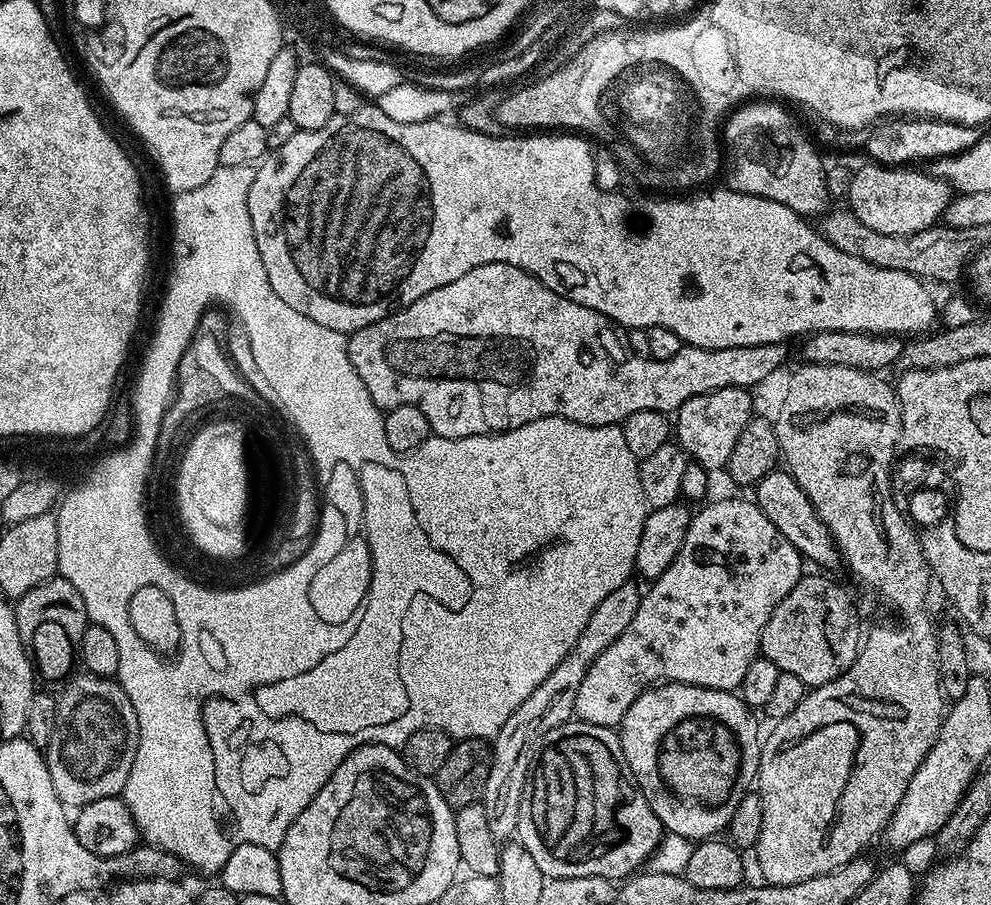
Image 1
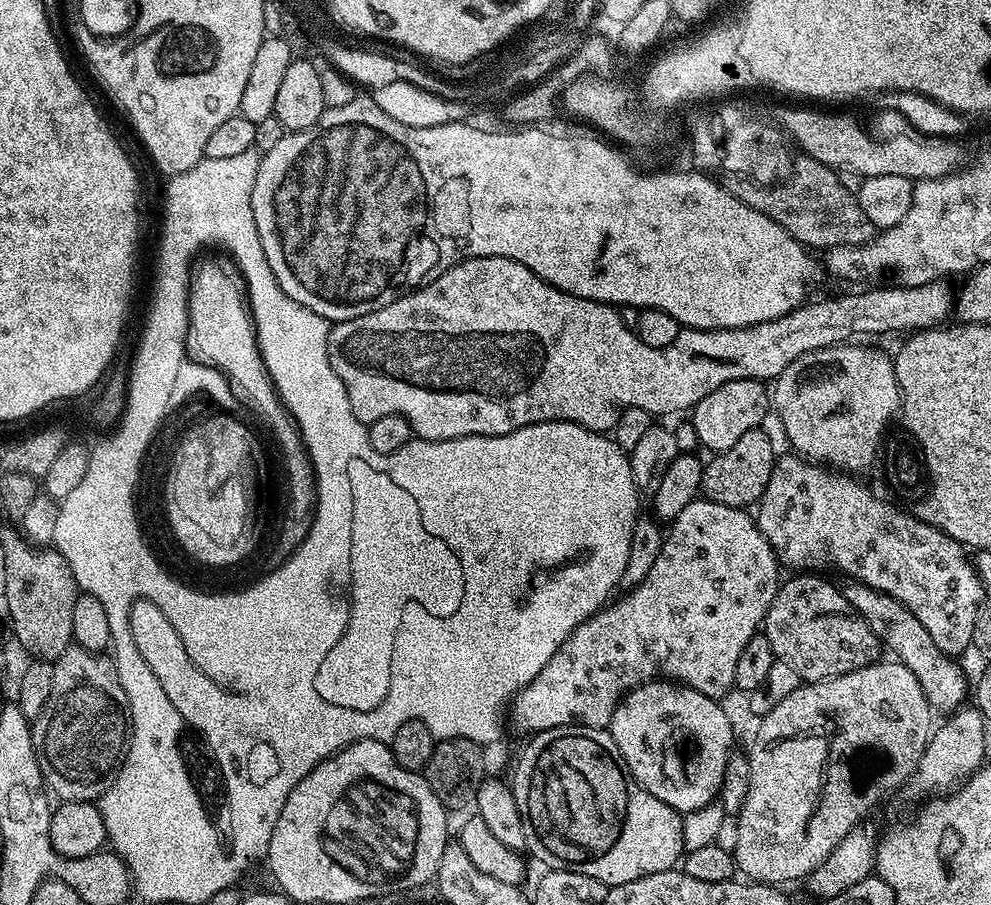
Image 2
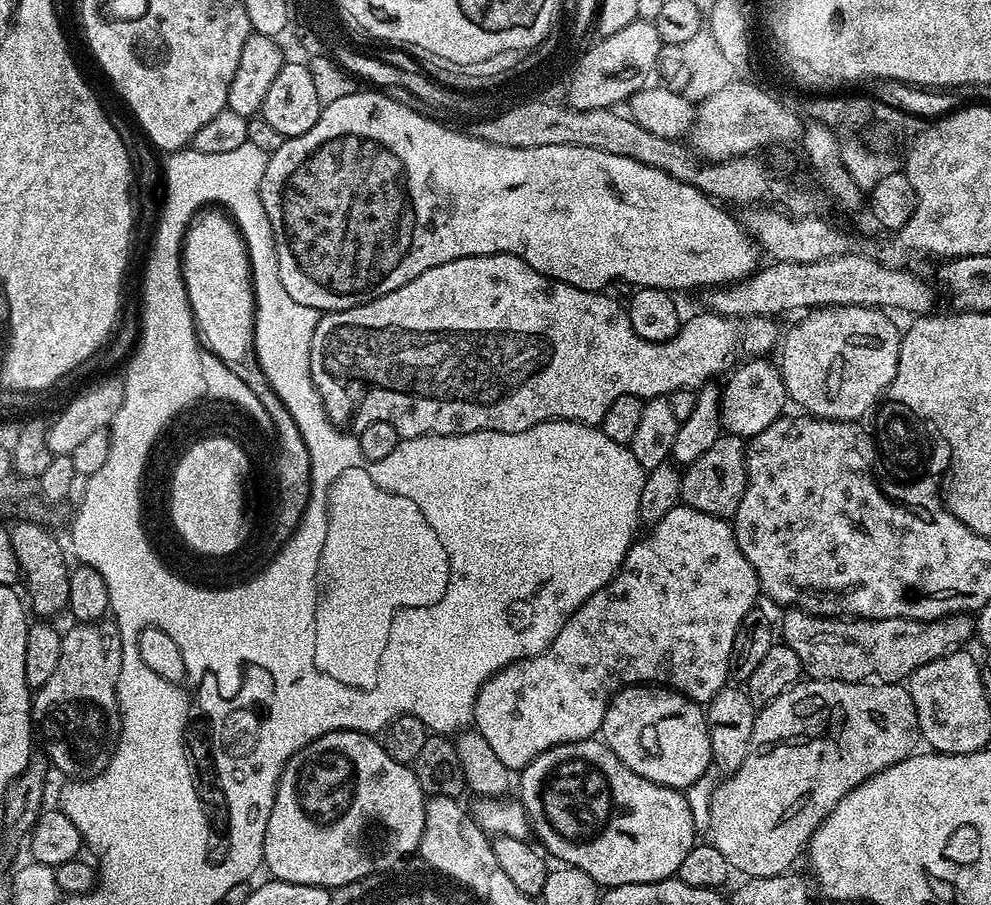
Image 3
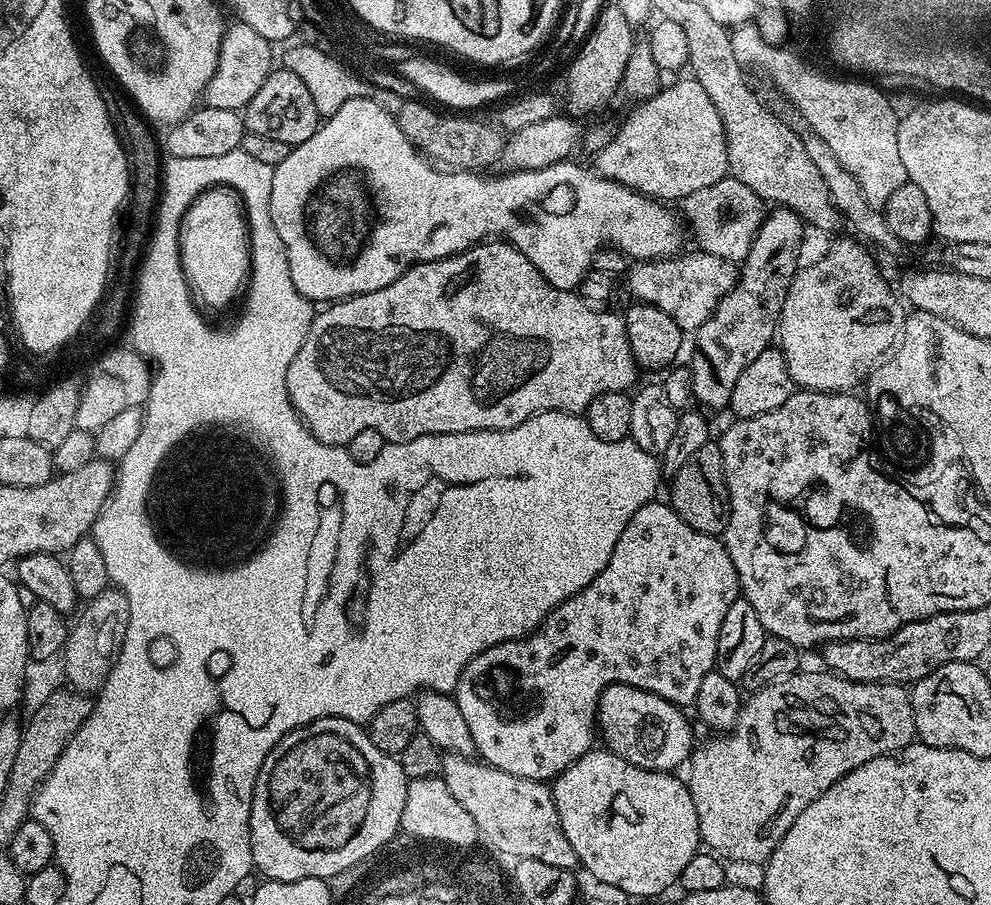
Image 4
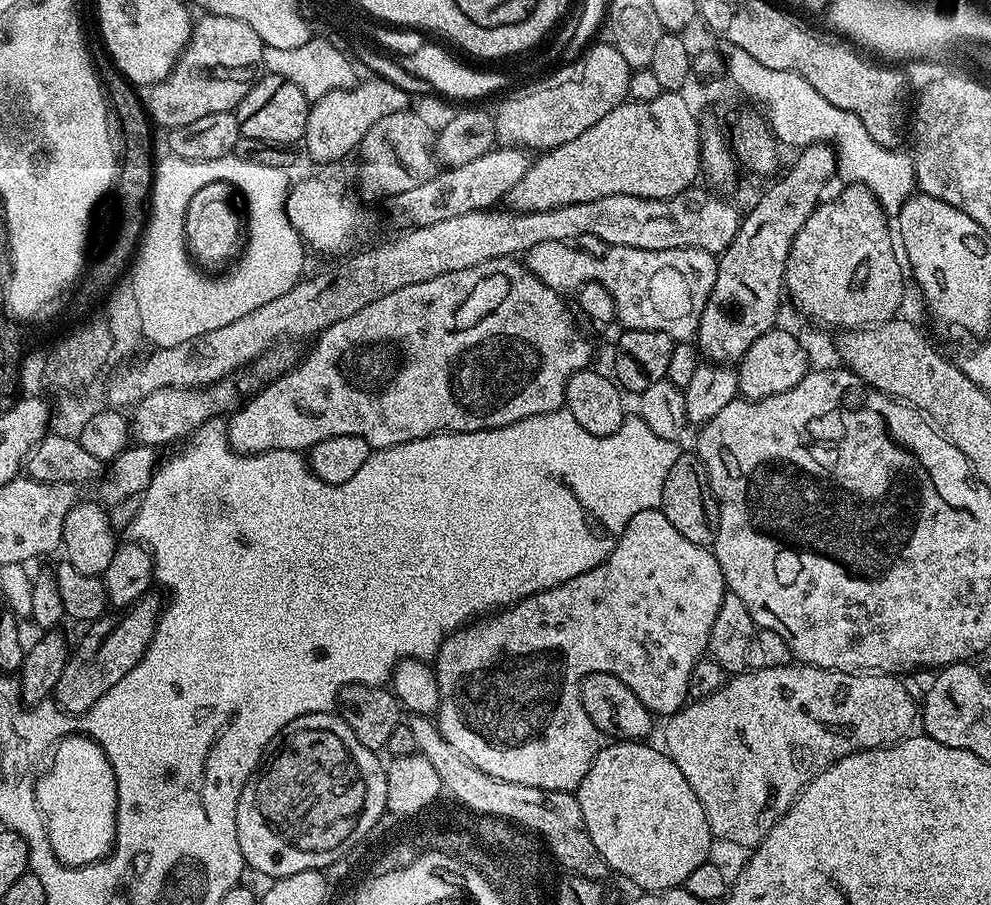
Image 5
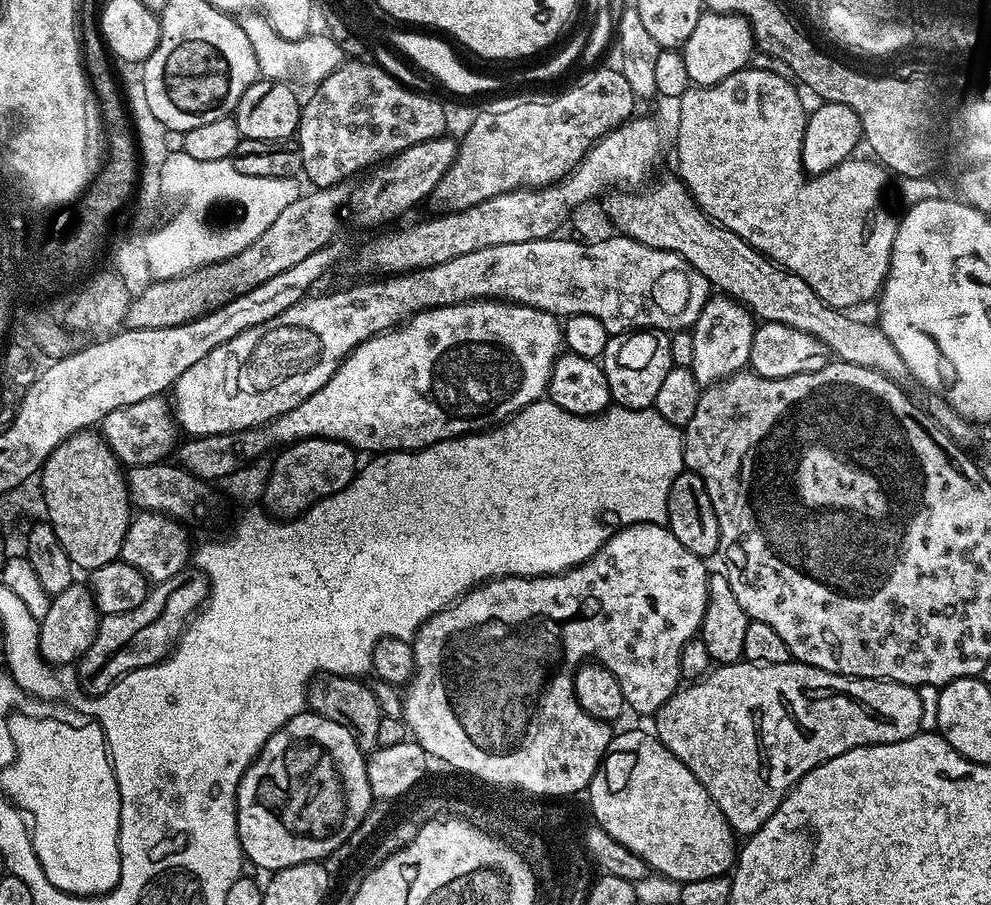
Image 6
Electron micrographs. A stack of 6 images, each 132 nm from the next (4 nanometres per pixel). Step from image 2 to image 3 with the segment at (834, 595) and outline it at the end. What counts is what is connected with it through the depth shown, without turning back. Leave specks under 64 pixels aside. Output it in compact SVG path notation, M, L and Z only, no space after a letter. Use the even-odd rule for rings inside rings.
M789 607L788 612L781 618L780 624L778 620L778 636L786 646L790 646L790 650L794 650L794 654L798 654L798 662L801 669L811 679L814 680L840 680L843 684L899 684L907 681L912 671L918 666L926 666L926 662L934 662L934 658L942 658L951 652L959 652L965 647L964 644L968 639L974 636L974 620L971 615L957 614L955 616L939 616L937 620L907 620L906 618L886 618L885 620L861 620L859 618L833 618L831 616L814 616L810 612L805 612L803 608Z

